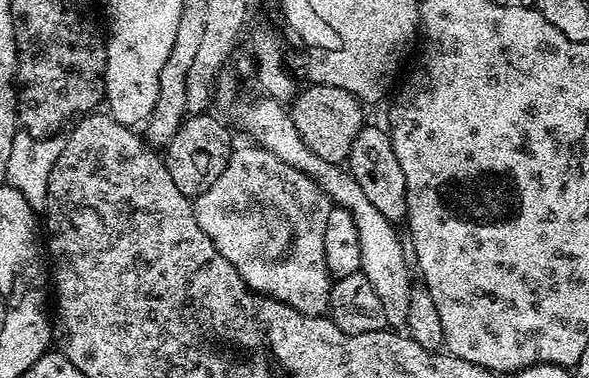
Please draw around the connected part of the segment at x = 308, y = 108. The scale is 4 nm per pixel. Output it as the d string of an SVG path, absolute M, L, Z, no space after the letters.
M309 83L298 93L297 100L291 106L291 114L303 144L317 157L341 165L348 160L355 137L366 126L364 109L362 100L347 93L347 89L326 83Z

